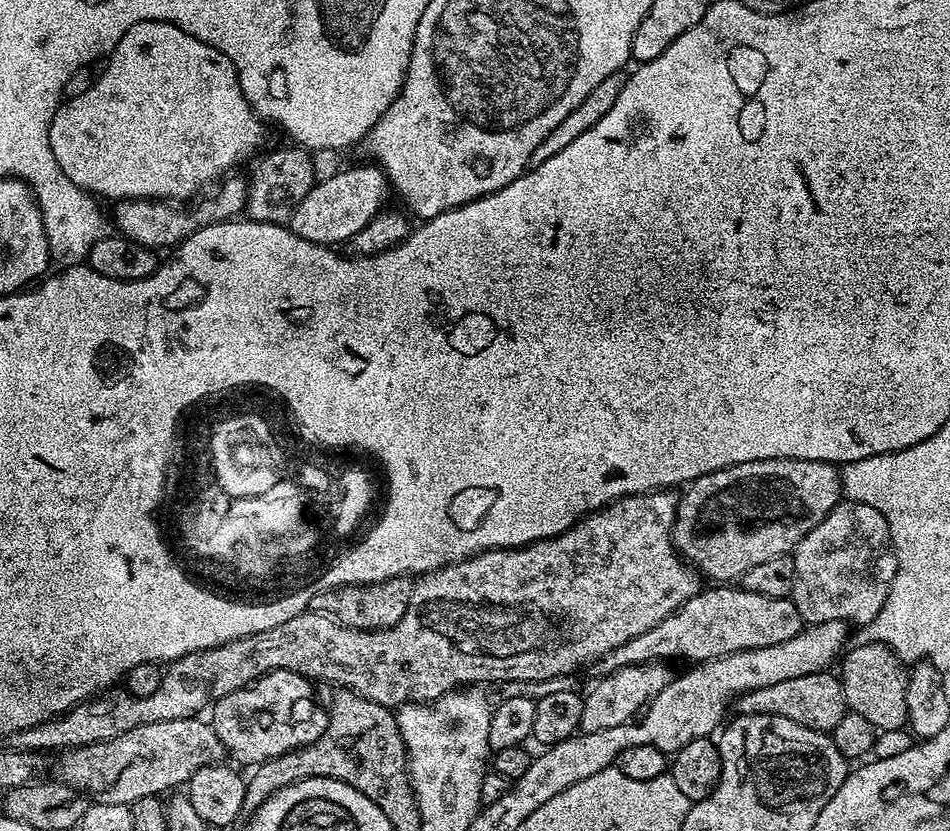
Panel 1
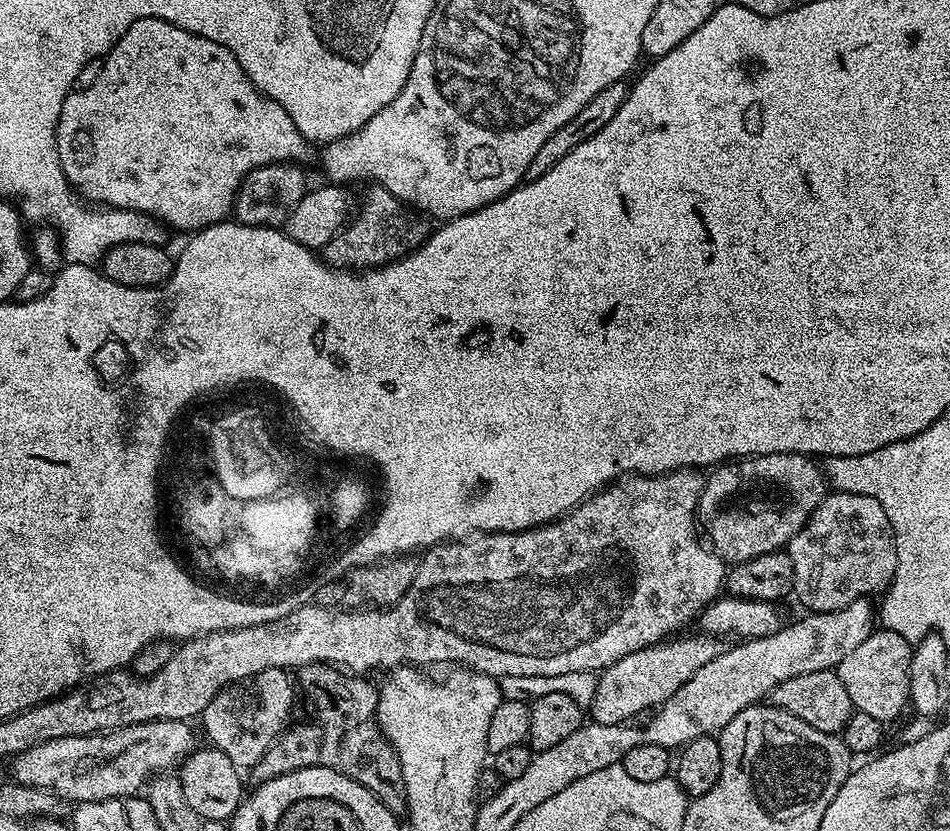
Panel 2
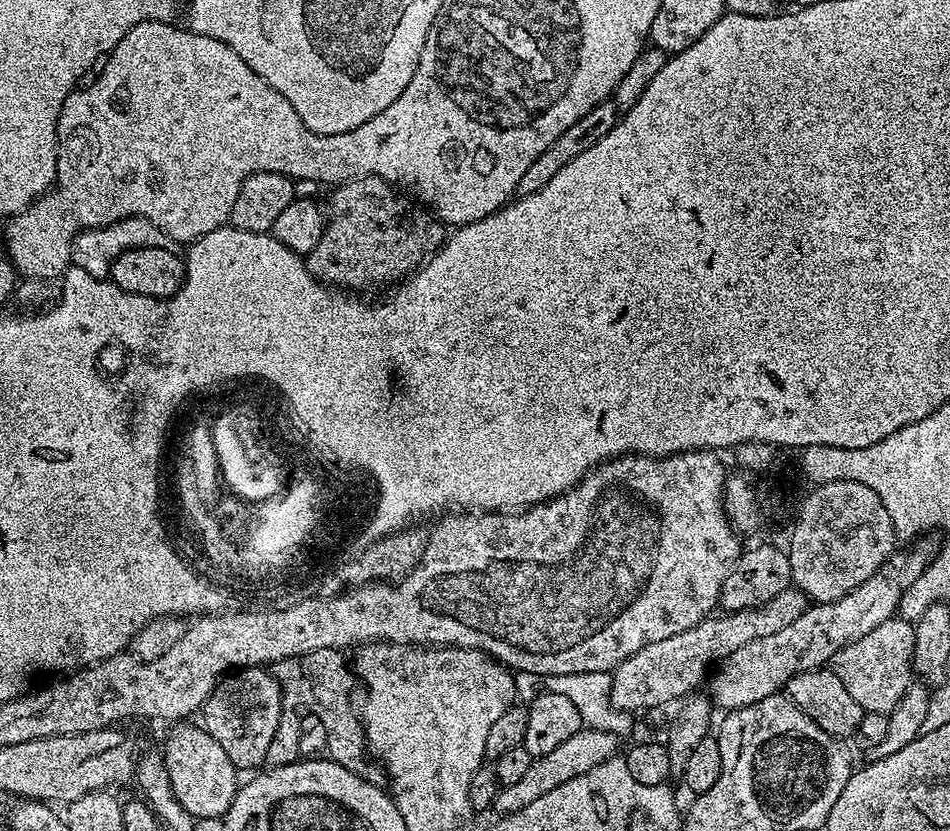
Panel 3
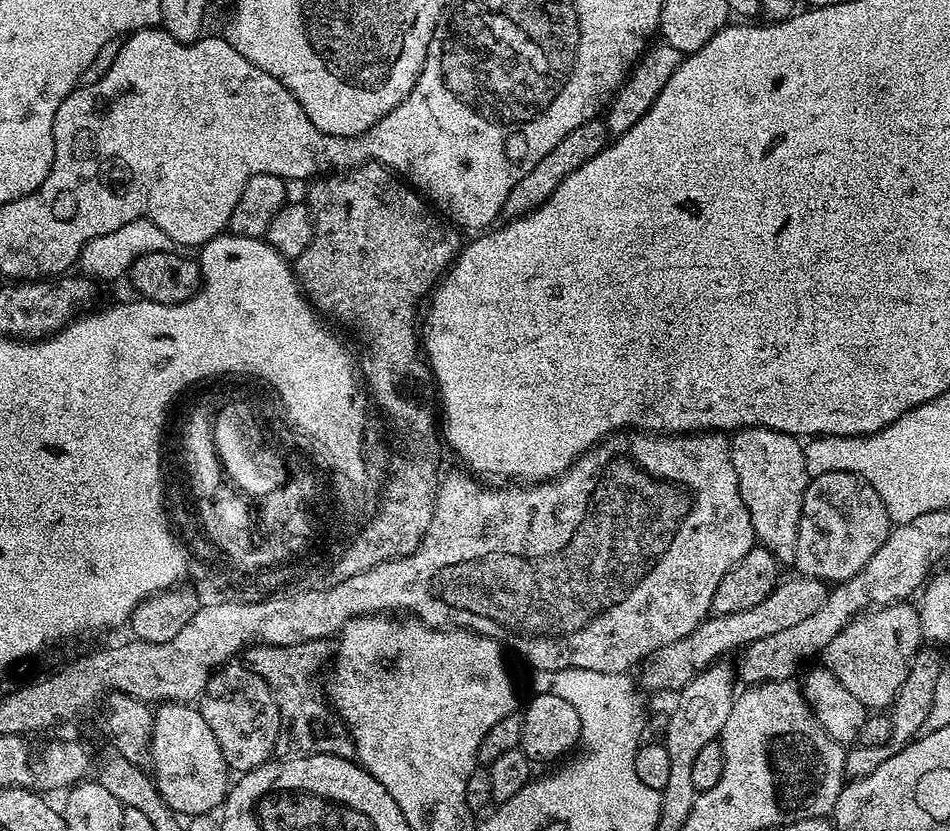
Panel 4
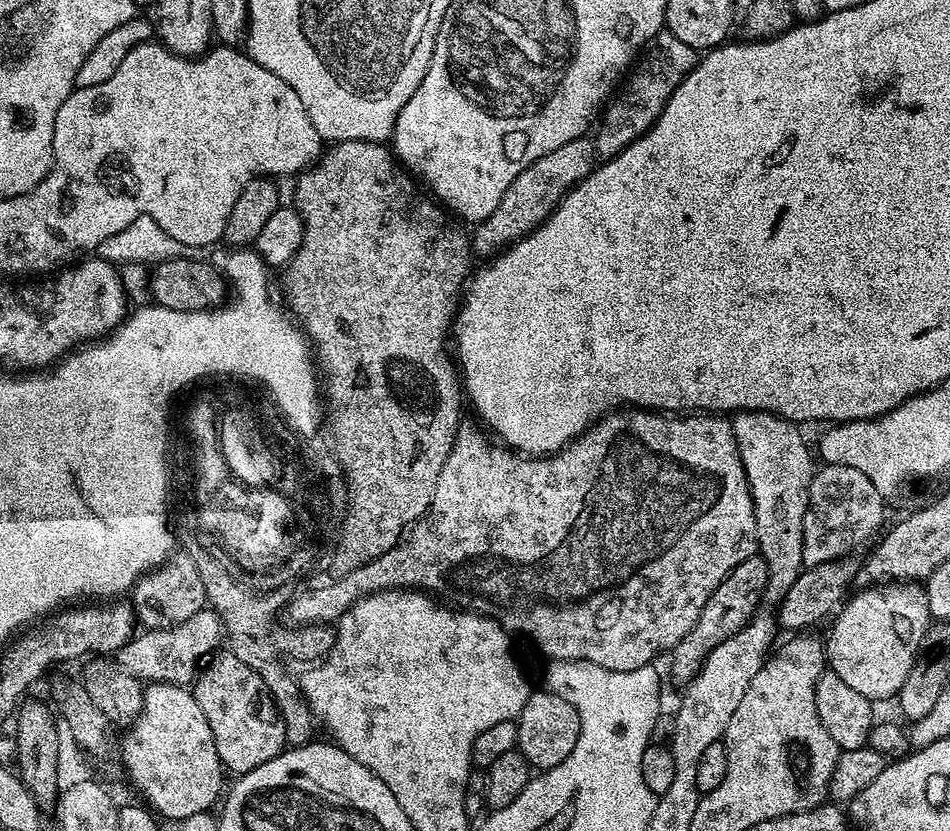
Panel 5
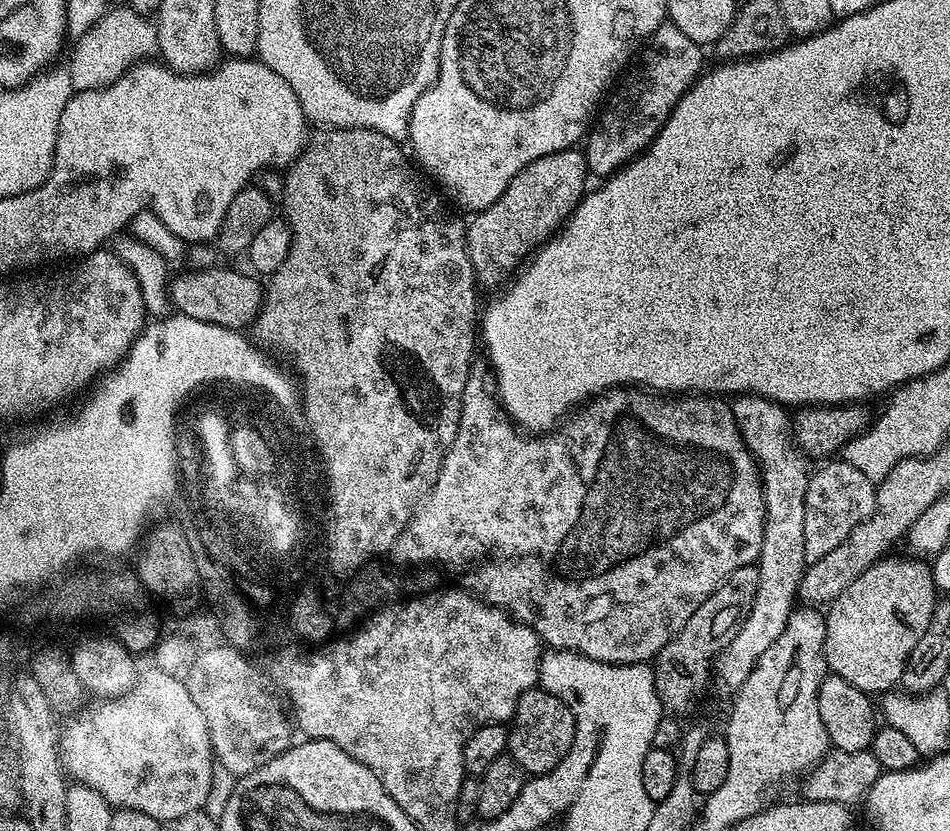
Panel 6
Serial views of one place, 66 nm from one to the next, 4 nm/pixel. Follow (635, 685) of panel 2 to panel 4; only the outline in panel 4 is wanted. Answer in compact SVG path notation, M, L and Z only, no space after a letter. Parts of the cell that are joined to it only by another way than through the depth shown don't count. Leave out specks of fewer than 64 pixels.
M796 574L793 577L793 580L781 579L772 593L758 602L758 606L750 606L750 610L742 610L729 616L713 615L701 622L686 638L670 642L670 646L662 646L657 652L653 652L643 665L644 673L638 676L639 683L652 692L679 693L704 668L727 657L727 652L732 652L735 648L743 650L749 644L758 642L758 638L773 636L778 634L778 630L787 630L789 626L810 618L810 614L817 613L822 602L826 602L829 585L809 576Z

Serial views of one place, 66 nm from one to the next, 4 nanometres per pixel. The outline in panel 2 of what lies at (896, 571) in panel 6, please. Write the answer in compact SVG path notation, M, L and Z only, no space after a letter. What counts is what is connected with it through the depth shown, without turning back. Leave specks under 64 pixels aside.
M873 630L842 662L837 664L835 672L842 678L842 686L846 686L846 694L850 694L853 709L862 714L870 714L874 718L891 722L903 714L909 707L908 667L912 657L913 645L902 634Z

